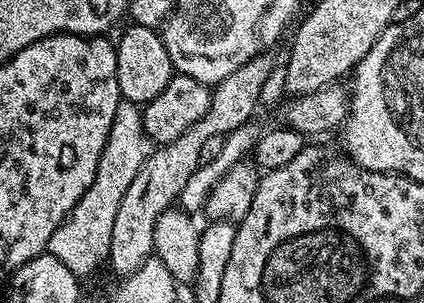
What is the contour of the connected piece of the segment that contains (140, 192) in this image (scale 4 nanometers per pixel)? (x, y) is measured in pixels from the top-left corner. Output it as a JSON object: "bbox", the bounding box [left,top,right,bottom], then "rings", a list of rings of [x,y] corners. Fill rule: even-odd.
{"bbox":[107,54,277,277],"rings":[[[260,54],[245,62],[245,66],[229,74],[229,78],[214,85],[209,110],[205,110],[205,114],[197,118],[197,122],[193,122],[193,126],[189,126],[181,138],[173,138],[173,142],[160,144],[151,151],[121,199],[110,235],[107,260],[113,271],[120,272],[120,277],[137,271],[154,253],[153,226],[157,226],[157,218],[161,218],[161,214],[165,214],[165,210],[178,201],[181,190],[185,190],[185,182],[189,182],[189,178],[193,178],[199,169],[201,150],[206,140],[227,137],[231,131],[252,119],[255,107],[259,108],[261,104],[261,88],[265,78],[269,77],[276,65],[277,60],[271,54]]]}

